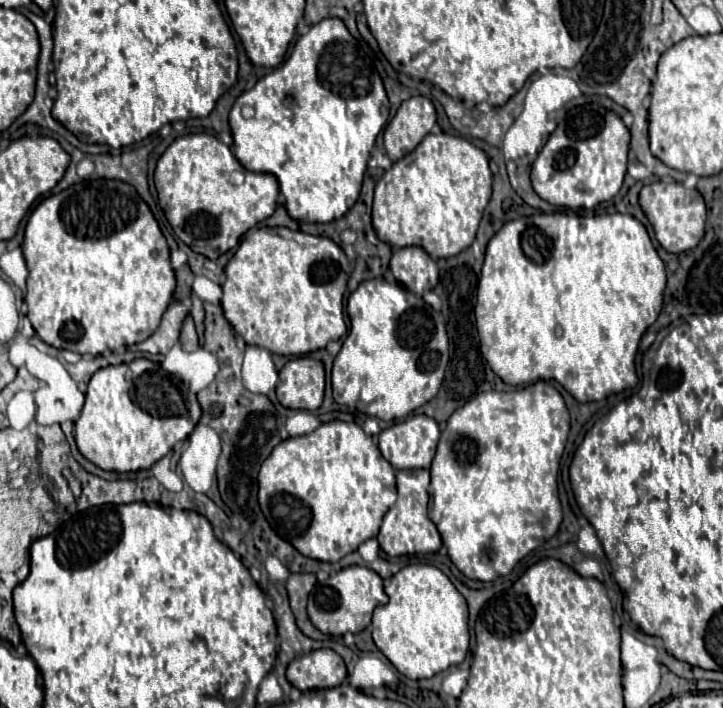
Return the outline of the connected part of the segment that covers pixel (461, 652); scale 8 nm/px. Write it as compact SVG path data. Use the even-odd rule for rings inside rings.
M410 564L384 580L384 592L390 600L372 614L372 638L400 674L412 680L432 678L464 660L470 642L468 608L444 572L428 564Z

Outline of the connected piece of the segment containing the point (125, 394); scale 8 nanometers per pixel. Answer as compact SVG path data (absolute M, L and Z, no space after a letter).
M138 358L138 360L132 360L130 364L100 368L92 376L86 390L86 402L84 402L82 414L76 420L74 438L80 454L90 462L94 462L96 466L100 466L102 470L138 472L138 470L152 468L152 464L164 458L174 448L176 442L186 440L190 432L196 428L200 416L202 416L202 408L196 400L196 394L192 394L172 374L162 370L160 364L154 364L146 358Z

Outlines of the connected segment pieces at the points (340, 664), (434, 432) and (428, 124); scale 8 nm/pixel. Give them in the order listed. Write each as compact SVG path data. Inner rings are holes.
M330 648L312 650L304 656L294 658L286 670L288 682L302 692L312 688L338 686L346 676L348 670L342 656Z
M418 414L386 428L378 436L378 446L396 470L430 468L438 438L440 428L436 420Z
M412 96L402 102L396 116L384 130L384 148L392 162L412 152L422 138L436 124L436 110L432 100L424 96Z

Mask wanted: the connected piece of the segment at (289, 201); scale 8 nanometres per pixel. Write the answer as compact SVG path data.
M324 18L322 22L314 24L308 34L304 34L296 40L290 56L274 72L260 78L252 90L248 90L248 92L244 92L236 98L236 102L230 110L230 130L232 130L232 138L234 138L232 150L234 150L236 158L240 160L240 164L246 170L268 172L268 174L274 174L278 178L280 192L286 196L286 210L288 210L290 218L302 220L302 222L322 222L322 224L332 222L332 220L342 218L352 208L352 204L358 200L362 178L364 178L364 172L366 172L366 164L370 160L370 152L374 148L374 142L376 142L378 134L382 132L382 128L388 122L388 110L390 110L390 102L388 102L382 78L376 72L376 68L360 56L356 38L348 32L348 28L344 26L344 22L340 18Z

